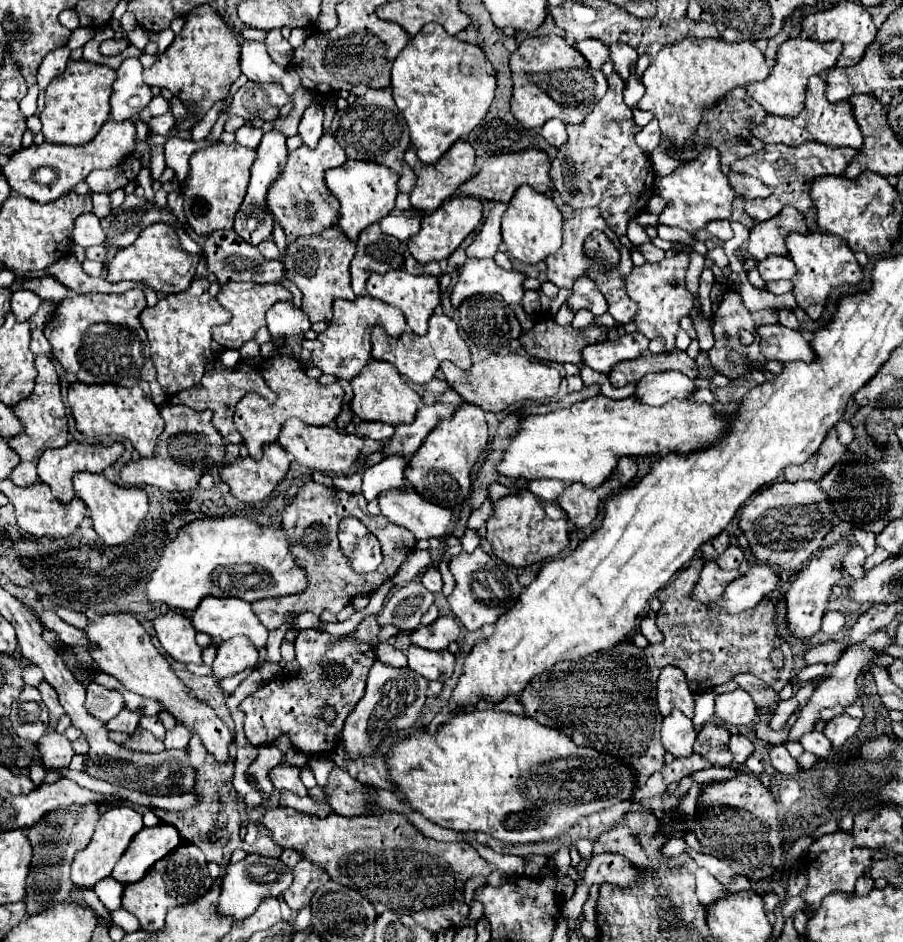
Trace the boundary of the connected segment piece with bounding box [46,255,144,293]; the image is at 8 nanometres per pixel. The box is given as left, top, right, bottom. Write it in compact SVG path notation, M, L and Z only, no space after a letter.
M68 255L66 259L60 259L58 263L46 267L46 273L58 279L64 287L68 287L74 293L124 293L128 289L142 289L142 283L108 283L106 279L88 277L82 269L82 265L74 259L74 255Z

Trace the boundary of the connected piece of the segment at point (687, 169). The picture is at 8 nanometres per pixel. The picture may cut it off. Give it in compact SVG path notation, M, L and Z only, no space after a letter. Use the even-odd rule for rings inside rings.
M706 147L684 167L678 167L670 175L656 179L656 189L666 201L666 209L660 213L660 225L680 227L688 233L704 229L712 219L728 219L732 215L732 201L736 197L728 177L720 171L720 157L714 147Z

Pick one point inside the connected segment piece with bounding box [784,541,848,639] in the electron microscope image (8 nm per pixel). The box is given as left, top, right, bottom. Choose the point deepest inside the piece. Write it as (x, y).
(807, 598)

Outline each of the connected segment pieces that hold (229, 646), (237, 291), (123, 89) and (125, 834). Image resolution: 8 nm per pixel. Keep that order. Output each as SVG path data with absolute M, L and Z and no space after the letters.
M234 637L228 639L226 643L220 643L212 669L216 679L224 679L256 665L258 665L258 649L246 637Z
M248 281L248 283L226 283L220 287L218 295L216 295L218 303L222 307L226 307L230 313L232 313L232 319L222 325L220 329L214 329L212 331L212 337L216 343L220 343L224 349L240 349L240 345L244 345L246 341L250 341L254 337L254 333L264 325L264 315L266 311L282 301L282 299L292 299L292 293L278 285L278 283L270 283L270 285L260 285L260 283L254 283L254 281Z
M126 59L118 69L118 79L112 91L112 119L134 121L144 107L152 101L154 93L142 79L142 65L138 59Z
M120 805L120 807L112 807L106 813L102 813L96 831L92 835L92 841L88 843L86 849L78 851L74 861L72 861L72 873L70 873L70 881L74 887L94 887L100 879L108 877L110 871L114 869L114 865L118 863L118 859L124 855L128 843L132 841L132 837L144 827L142 823L142 815L138 811L134 811L132 807Z

